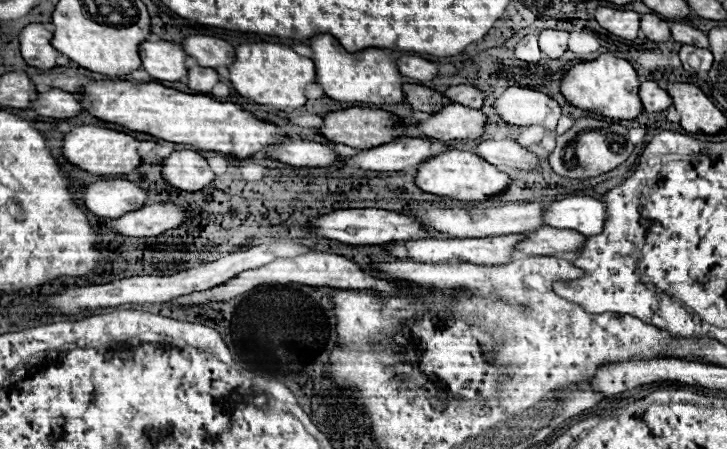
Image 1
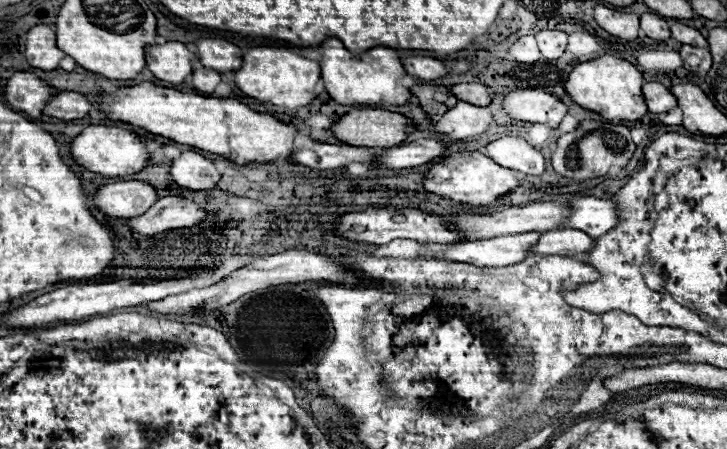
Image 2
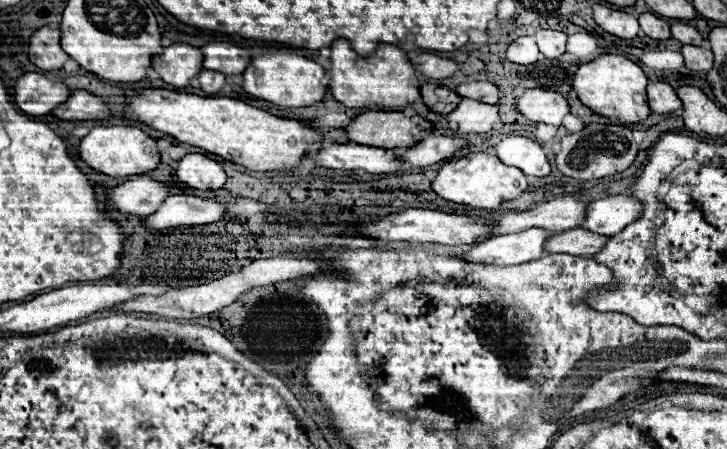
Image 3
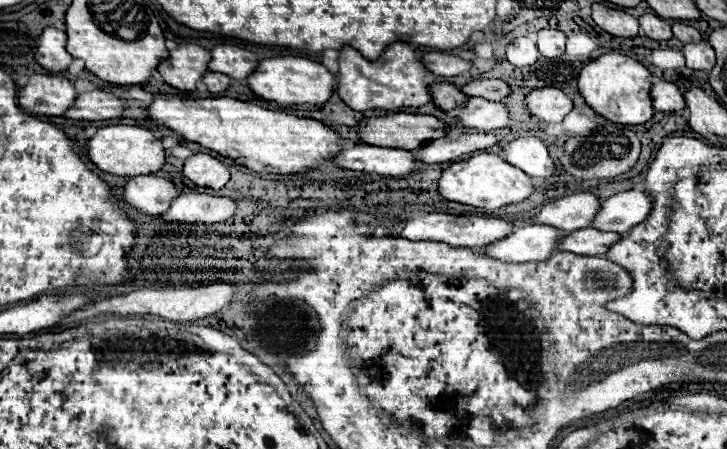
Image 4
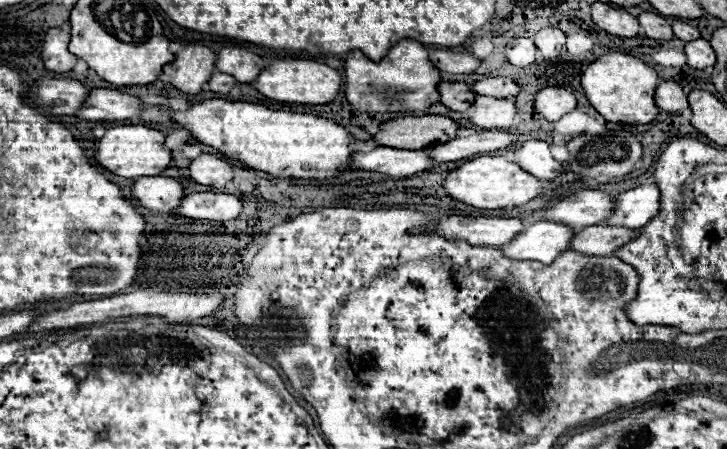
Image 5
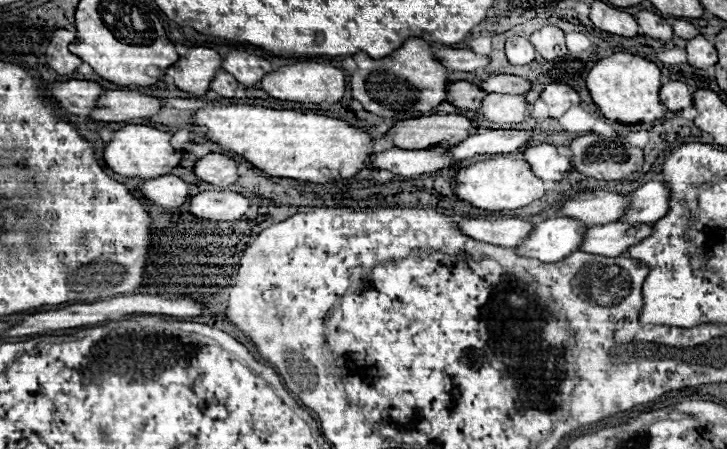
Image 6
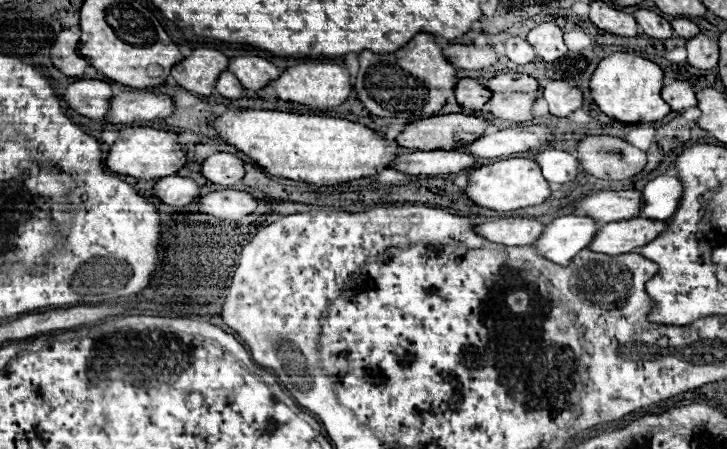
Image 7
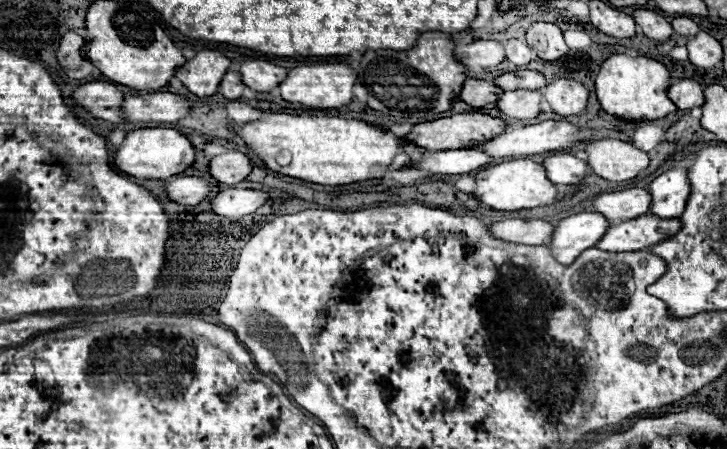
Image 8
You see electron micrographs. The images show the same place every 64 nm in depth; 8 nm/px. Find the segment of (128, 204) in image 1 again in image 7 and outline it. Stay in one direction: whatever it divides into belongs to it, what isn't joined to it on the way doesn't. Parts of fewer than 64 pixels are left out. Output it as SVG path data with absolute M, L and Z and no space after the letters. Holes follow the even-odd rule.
M182 176L160 178L154 192L162 202L166 202L170 206L188 206L188 204L196 202L196 198L202 196L200 186L194 180L182 178Z

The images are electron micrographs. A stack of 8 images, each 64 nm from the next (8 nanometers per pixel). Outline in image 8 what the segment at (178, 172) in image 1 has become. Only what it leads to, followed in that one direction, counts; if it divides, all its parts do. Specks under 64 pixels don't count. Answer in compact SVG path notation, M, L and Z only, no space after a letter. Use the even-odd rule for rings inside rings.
M226 152L226 154L220 154L220 156L214 156L210 160L210 174L222 182L222 184L228 184L228 186L234 186L238 182L244 182L250 172L252 172L252 160L242 154L242 152Z

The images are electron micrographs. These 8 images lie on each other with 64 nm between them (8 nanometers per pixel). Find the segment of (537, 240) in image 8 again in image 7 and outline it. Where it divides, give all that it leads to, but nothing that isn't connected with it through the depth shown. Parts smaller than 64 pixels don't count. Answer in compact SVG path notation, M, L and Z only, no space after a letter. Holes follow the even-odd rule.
M500 218L496 222L484 222L476 226L478 234L490 242L506 246L532 246L540 238L544 224L528 218Z

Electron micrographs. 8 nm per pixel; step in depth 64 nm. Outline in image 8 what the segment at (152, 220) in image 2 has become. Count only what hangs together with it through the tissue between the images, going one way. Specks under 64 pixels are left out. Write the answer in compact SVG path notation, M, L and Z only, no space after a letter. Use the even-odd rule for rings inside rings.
M228 188L224 192L218 192L212 198L212 210L220 216L230 216L232 220L238 220L246 214L252 214L268 200L270 200L270 194L264 190Z

